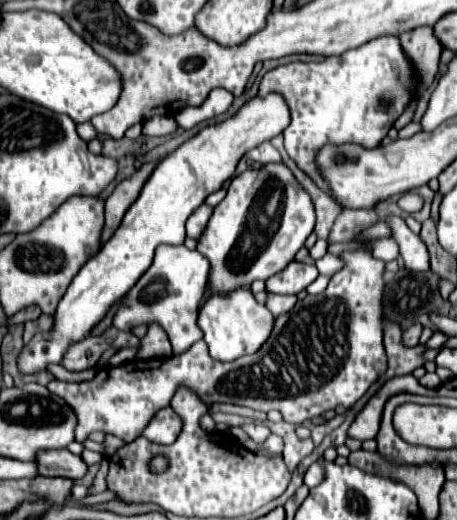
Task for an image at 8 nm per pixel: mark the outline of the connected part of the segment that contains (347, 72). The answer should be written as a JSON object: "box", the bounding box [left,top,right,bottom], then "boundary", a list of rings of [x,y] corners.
{"box":[259,36,419,190],"boundary":[[[381,36],[341,56],[321,62],[291,62],[277,66],[263,76],[259,96],[277,92],[291,110],[291,124],[285,128],[285,150],[325,190],[315,166],[315,152],[323,144],[357,142],[375,148],[387,136],[395,120],[419,94],[419,74],[411,58],[401,50],[399,36]]]}

